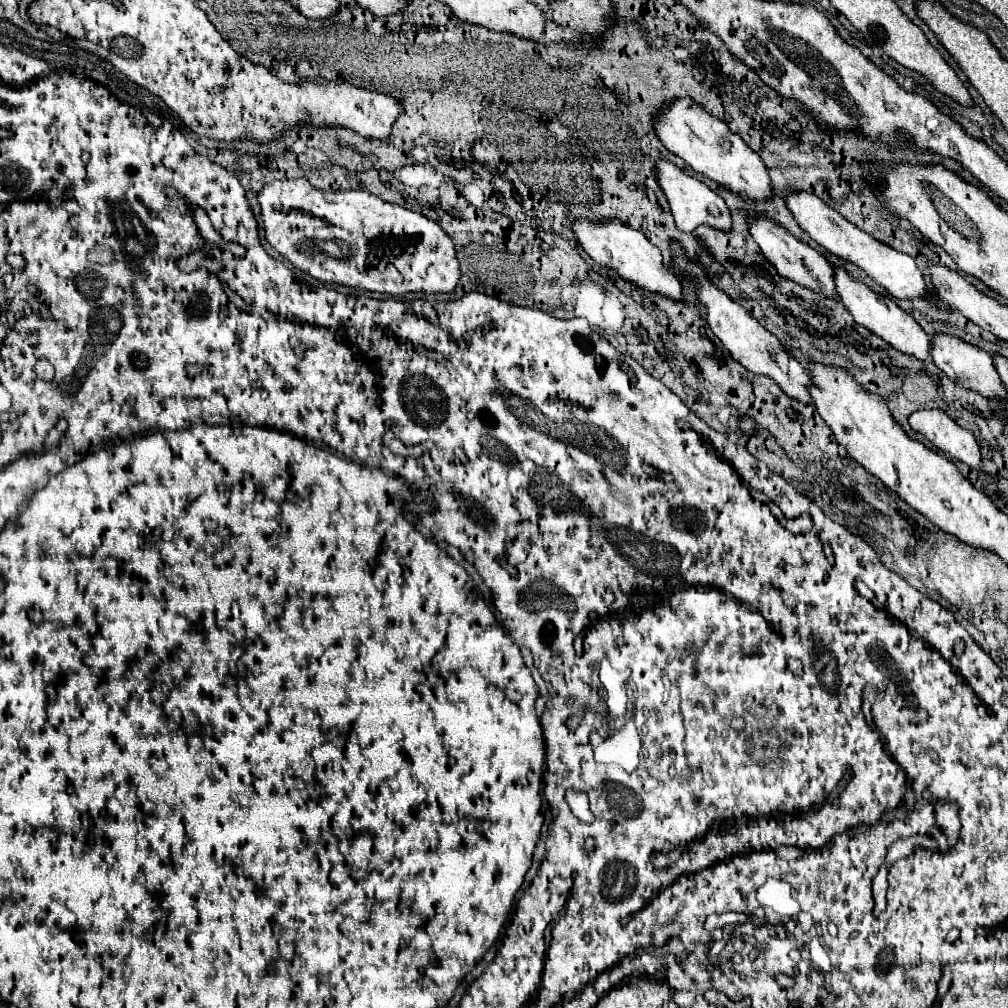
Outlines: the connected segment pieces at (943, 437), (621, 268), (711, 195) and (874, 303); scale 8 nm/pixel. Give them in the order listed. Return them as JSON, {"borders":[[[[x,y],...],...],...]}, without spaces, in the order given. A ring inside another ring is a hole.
{"borders":[[[[915,411],[909,417],[909,425],[913,431],[925,435],[943,453],[949,453],[975,471],[983,469],[981,451],[975,435],[959,427],[951,417],[943,415],[943,411]]],[[[581,219],[581,221],[571,223],[571,227],[577,235],[579,245],[585,249],[585,253],[597,265],[613,269],[621,279],[629,281],[631,285],[635,285],[643,291],[669,297],[671,301],[687,301],[685,295],[683,295],[681,279],[663,263],[661,251],[653,243],[649,243],[649,239],[641,231],[627,227],[619,219],[607,221],[607,223],[593,223],[593,221],[583,221]]],[[[667,159],[657,161],[655,169],[657,169],[659,185],[661,185],[663,193],[667,195],[667,201],[671,205],[675,223],[677,223],[677,227],[681,231],[695,231],[701,225],[707,225],[707,227],[713,227],[713,229],[721,229],[721,231],[731,231],[731,211],[729,211],[729,207],[703,181],[699,181],[695,177],[689,177],[687,173],[683,173],[679,167],[675,167]]],[[[835,267],[835,283],[839,285],[841,303],[845,305],[845,309],[853,315],[853,319],[859,325],[873,331],[877,337],[881,337],[893,349],[897,349],[897,351],[901,351],[909,357],[915,357],[919,361],[929,361],[931,359],[931,339],[929,339],[929,335],[921,329],[921,325],[907,311],[897,307],[891,297],[881,297],[879,293],[871,291],[863,281],[853,279],[849,275],[849,271],[843,269],[843,267]]]]}

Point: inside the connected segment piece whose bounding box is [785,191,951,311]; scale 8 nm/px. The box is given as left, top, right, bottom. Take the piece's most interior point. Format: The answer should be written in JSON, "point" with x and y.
{"point":[897,272]}

